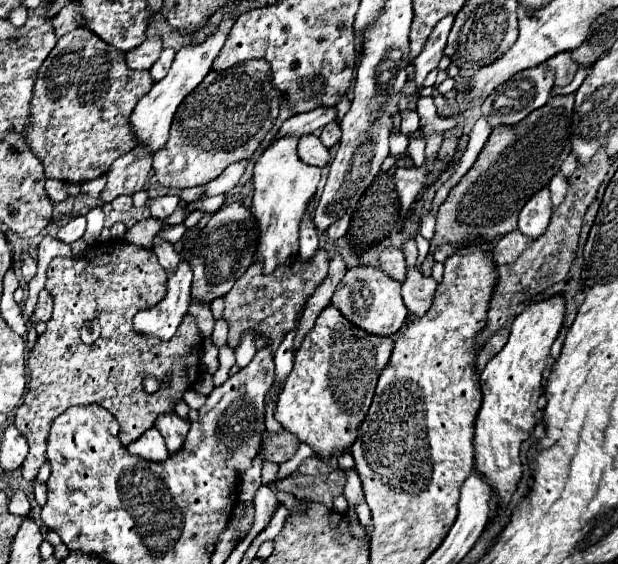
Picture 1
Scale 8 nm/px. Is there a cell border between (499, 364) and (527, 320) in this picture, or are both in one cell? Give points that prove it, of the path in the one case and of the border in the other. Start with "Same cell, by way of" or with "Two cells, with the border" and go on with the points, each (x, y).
Same cell, by way of (520, 325)

